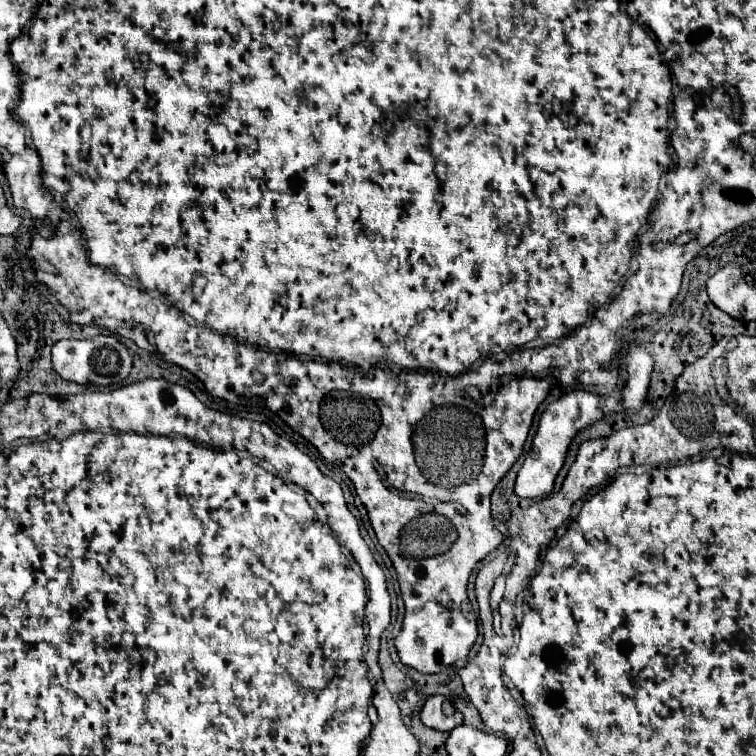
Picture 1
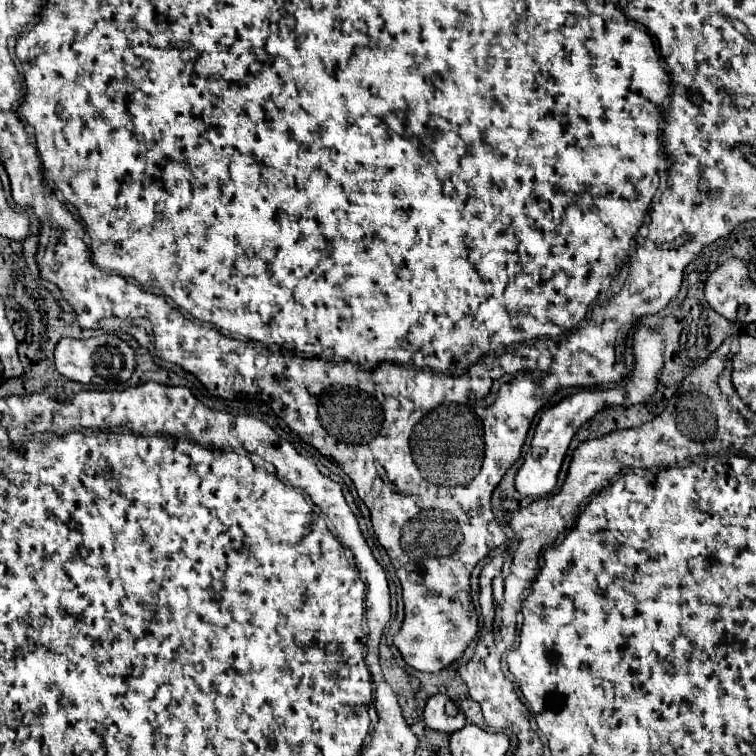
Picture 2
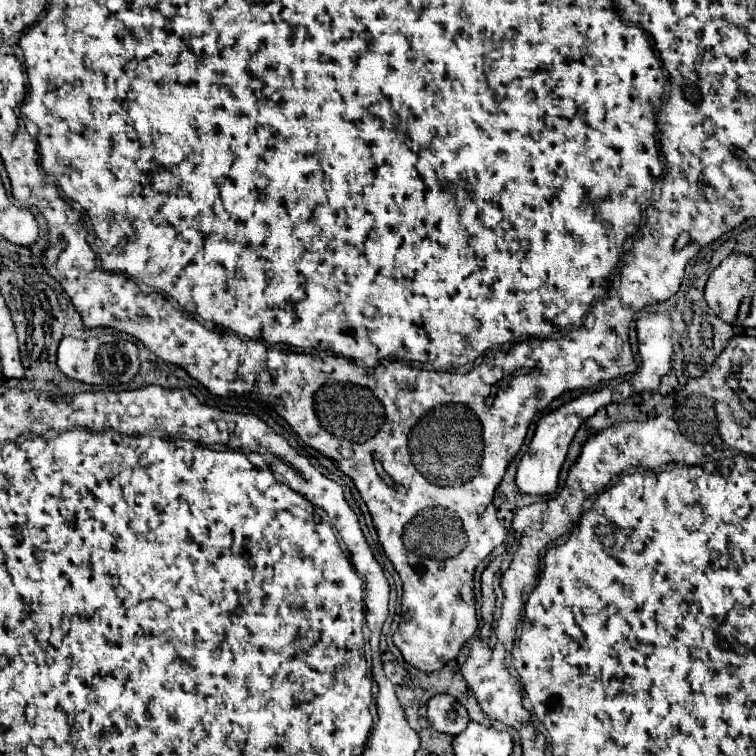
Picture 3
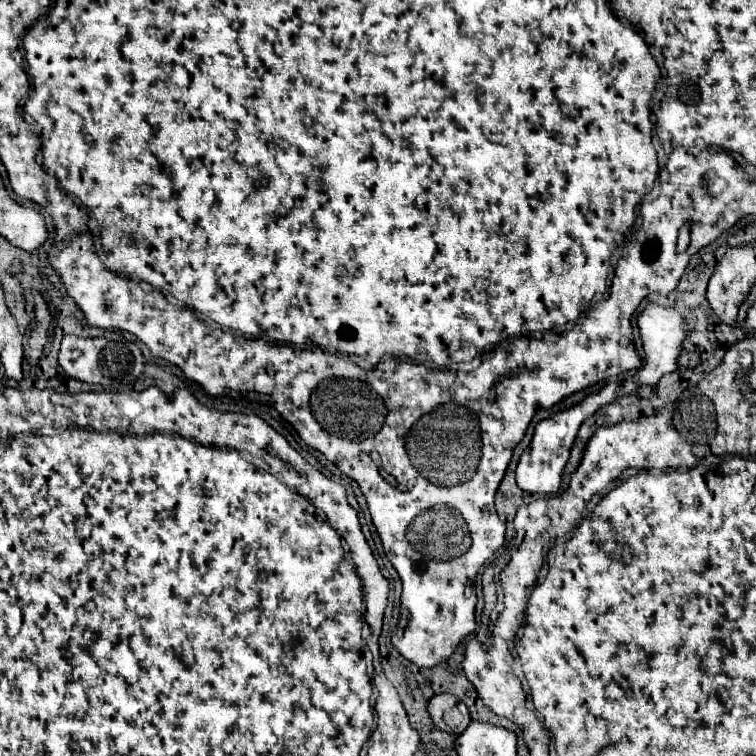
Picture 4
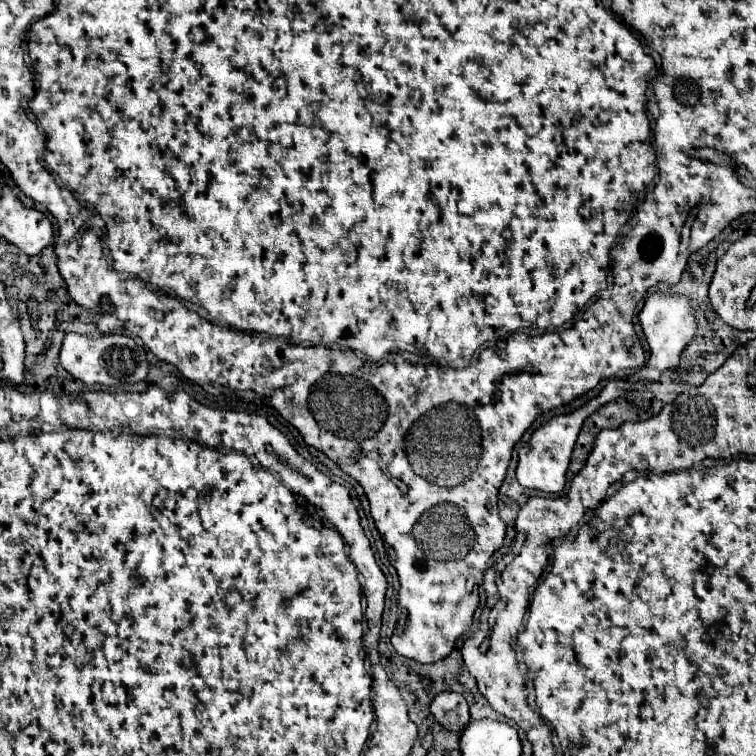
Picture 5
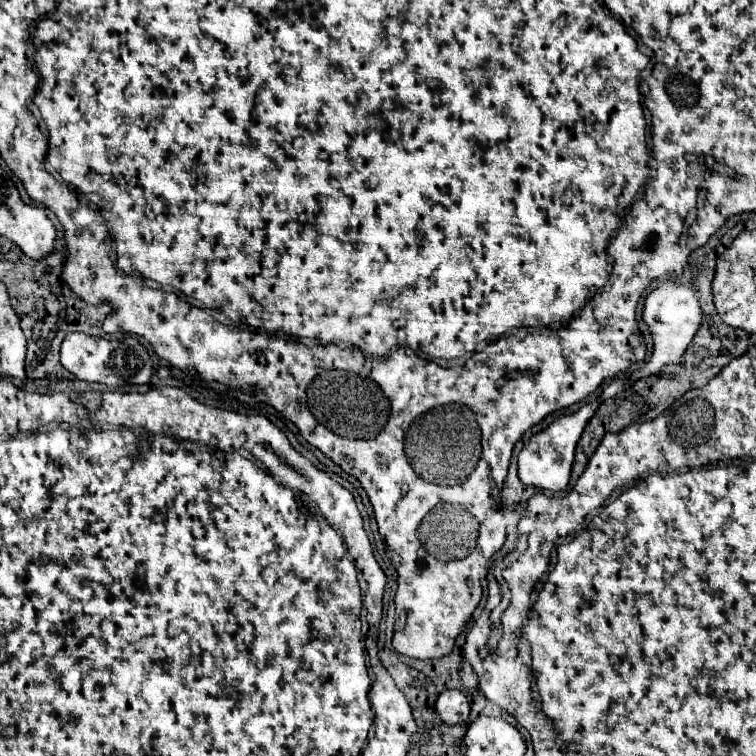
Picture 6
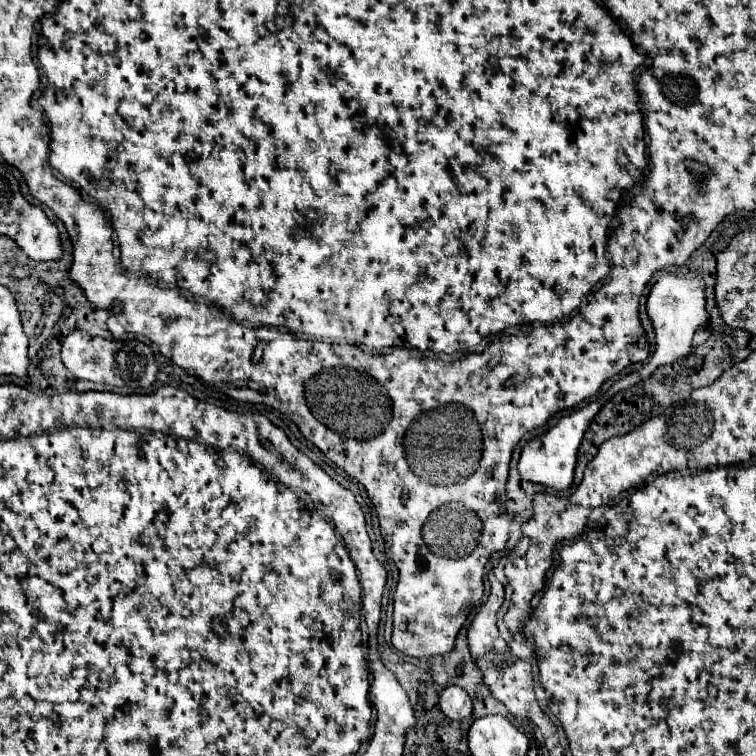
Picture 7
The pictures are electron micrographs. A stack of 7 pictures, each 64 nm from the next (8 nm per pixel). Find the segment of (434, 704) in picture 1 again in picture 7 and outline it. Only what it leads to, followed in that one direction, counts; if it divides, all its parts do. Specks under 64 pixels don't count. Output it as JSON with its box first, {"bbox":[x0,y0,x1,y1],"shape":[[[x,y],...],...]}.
{"bbox":[440,686,472,720],"shape":[[[448,686],[440,694],[440,710],[450,720],[464,720],[472,716],[472,698],[460,686]]]}

